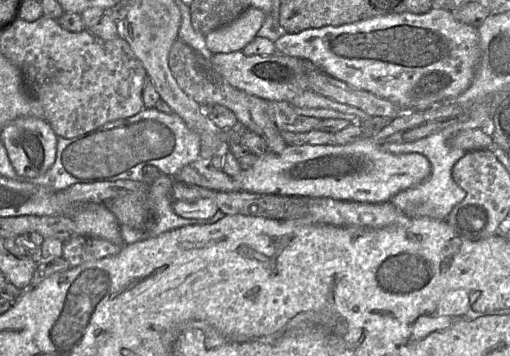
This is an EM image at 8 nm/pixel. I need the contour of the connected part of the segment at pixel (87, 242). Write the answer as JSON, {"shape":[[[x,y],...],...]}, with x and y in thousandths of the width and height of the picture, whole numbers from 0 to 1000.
{"shape":[[[153,663],[124,683],[124,725],[139,750],[233,713],[237,691],[210,674]]]}

